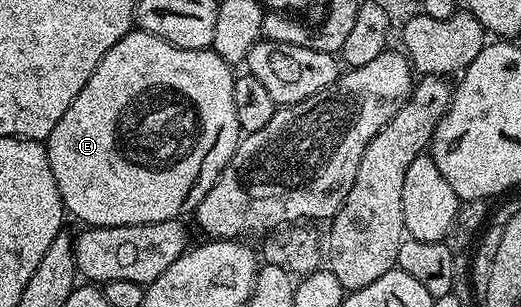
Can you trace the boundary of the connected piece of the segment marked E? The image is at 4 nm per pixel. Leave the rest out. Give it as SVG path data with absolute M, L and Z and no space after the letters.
M132 29L128 35L121 37L121 41L117 41L117 45L105 53L85 89L77 93L73 105L65 109L65 117L57 121L53 133L45 140L49 165L53 169L64 208L70 214L72 211L87 227L132 227L138 223L160 223L170 219L182 220L183 215L190 216L205 193L213 189L217 177L221 177L225 165L229 165L233 153L239 148L241 132L237 125L237 109L233 109L233 85L237 75L231 71L234 71L232 64L225 62L214 49L181 49L166 43L161 37L138 29Z

